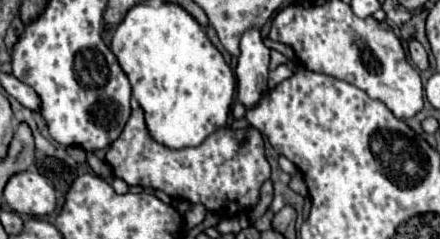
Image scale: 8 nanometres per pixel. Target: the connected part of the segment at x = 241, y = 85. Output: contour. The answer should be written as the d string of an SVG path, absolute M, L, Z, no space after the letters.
M250 29L240 41L240 57L236 63L236 97L246 107L256 107L256 101L268 91L270 49L262 43L260 31Z

